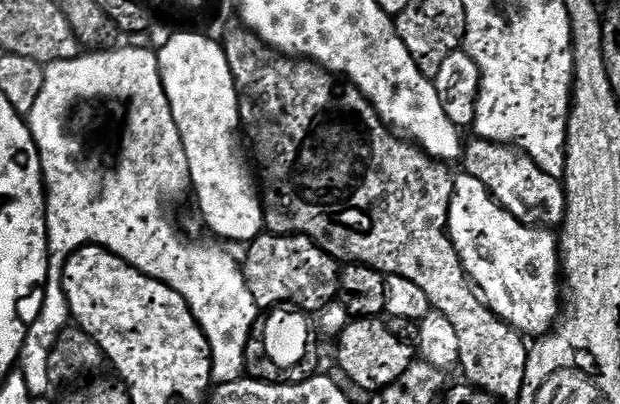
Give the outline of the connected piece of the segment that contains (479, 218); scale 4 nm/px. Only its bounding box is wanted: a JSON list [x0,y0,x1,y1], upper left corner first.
[446,173,564,337]

